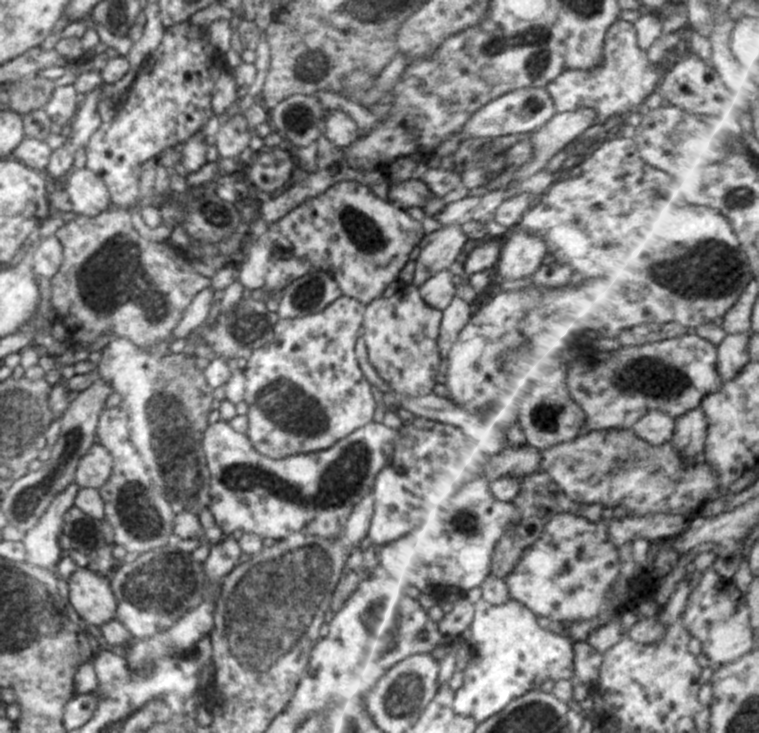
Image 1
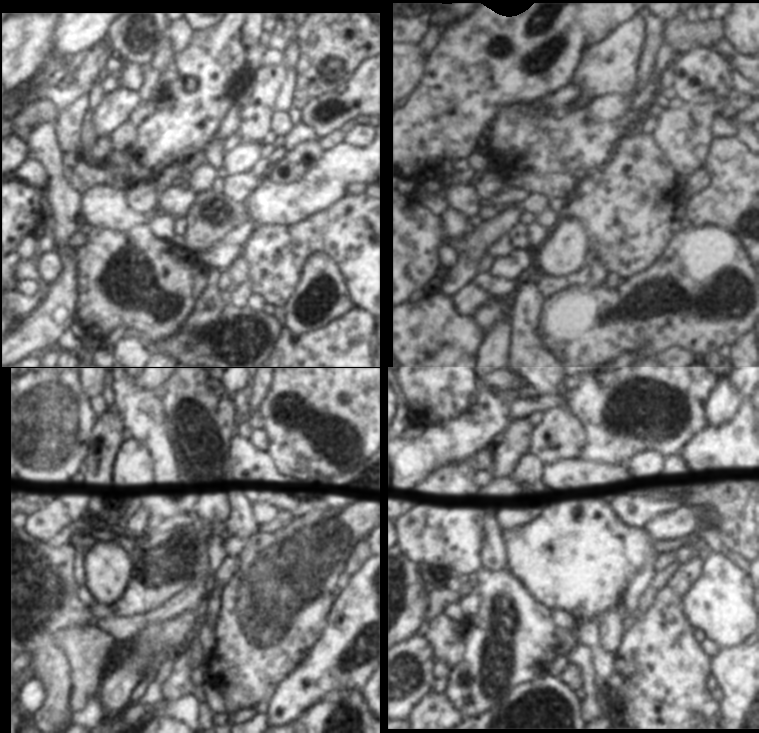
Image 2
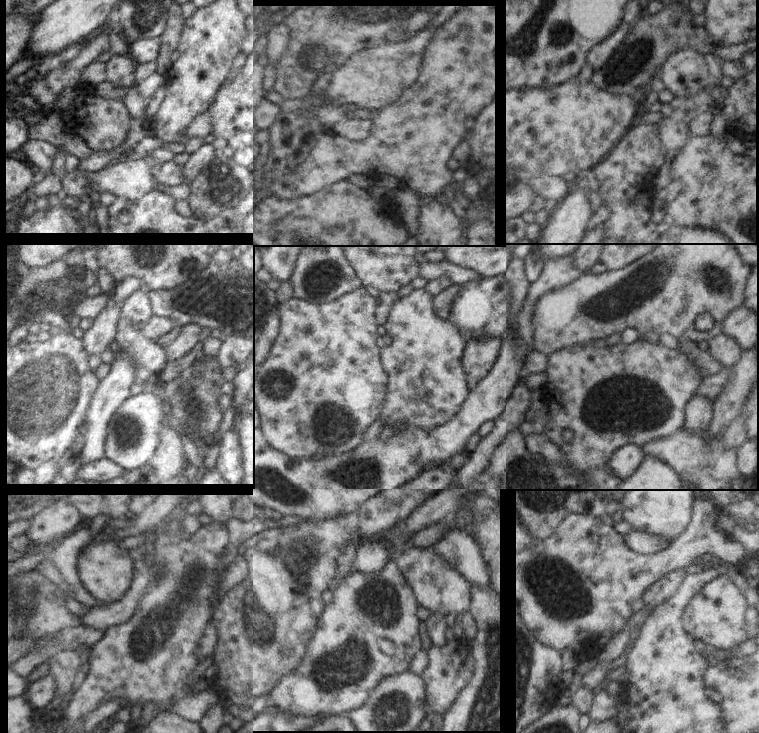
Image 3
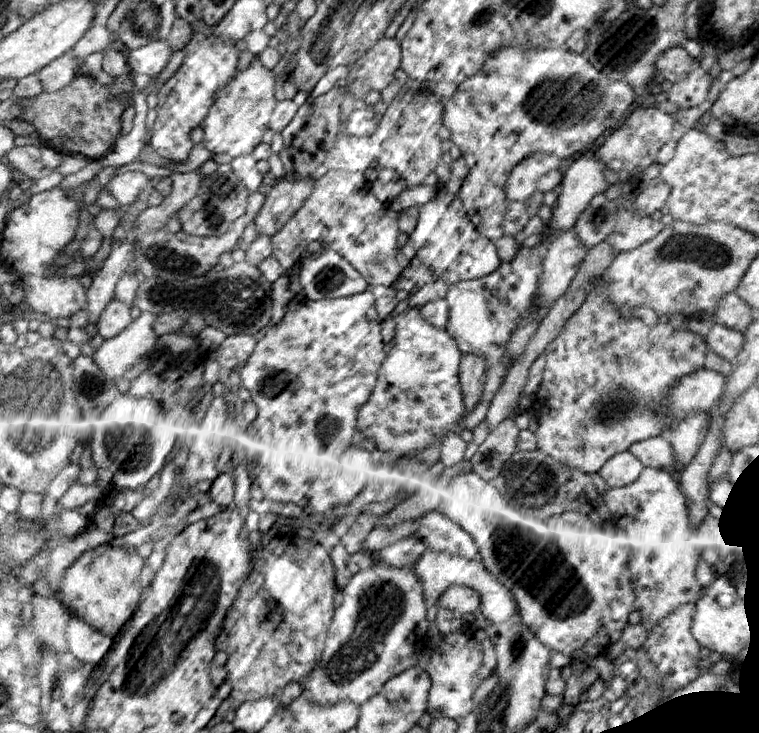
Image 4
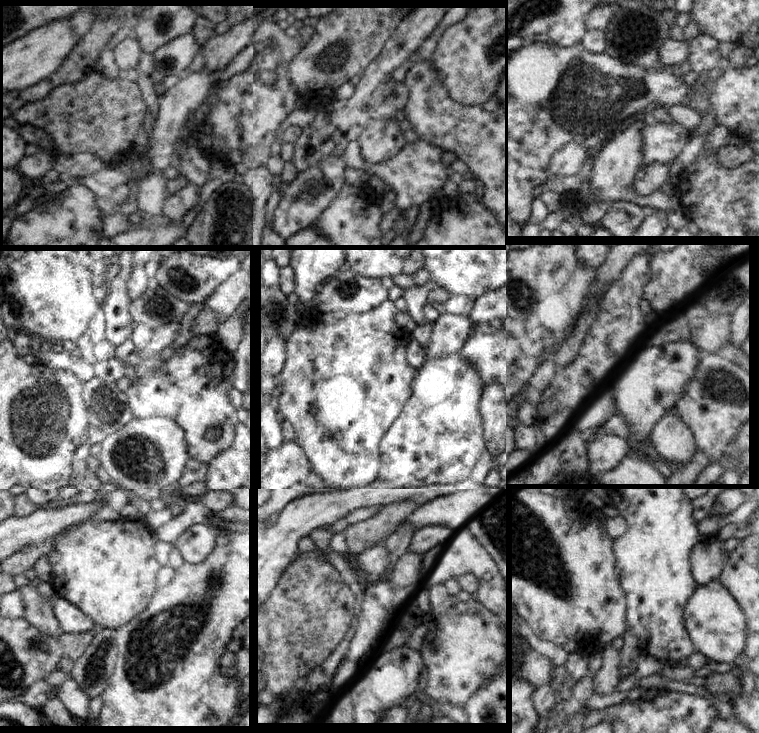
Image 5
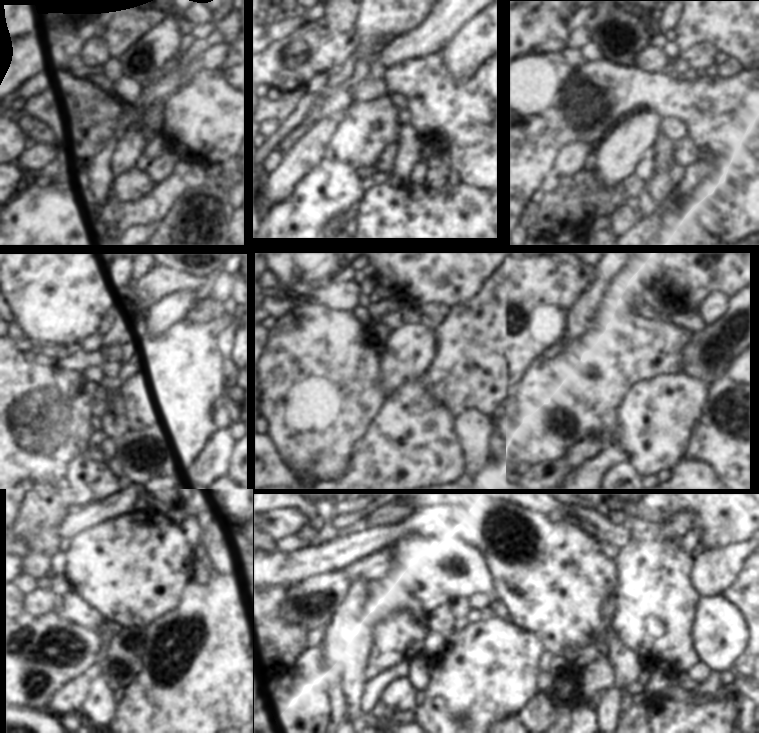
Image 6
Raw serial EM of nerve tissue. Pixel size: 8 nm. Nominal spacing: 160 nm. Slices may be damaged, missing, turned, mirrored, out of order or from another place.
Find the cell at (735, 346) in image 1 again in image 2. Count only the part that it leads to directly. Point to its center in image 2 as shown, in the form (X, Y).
(725, 401)

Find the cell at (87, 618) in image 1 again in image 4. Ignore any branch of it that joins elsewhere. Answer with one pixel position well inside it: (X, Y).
(103, 588)

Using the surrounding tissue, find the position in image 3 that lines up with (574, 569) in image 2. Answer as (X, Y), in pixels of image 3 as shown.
(576, 597)

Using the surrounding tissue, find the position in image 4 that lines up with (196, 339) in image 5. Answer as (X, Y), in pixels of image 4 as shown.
(190, 319)

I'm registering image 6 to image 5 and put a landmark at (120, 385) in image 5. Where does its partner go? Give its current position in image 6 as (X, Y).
(122, 385)

